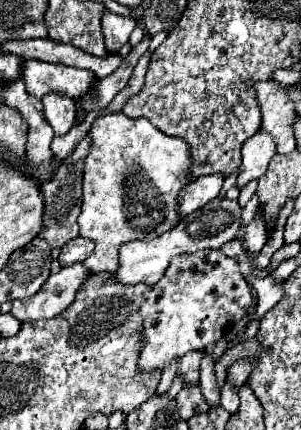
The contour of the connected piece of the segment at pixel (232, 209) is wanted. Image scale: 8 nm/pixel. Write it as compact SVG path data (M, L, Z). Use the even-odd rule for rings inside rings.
M216 197L210 203L206 203L206 207L194 211L192 215L186 215L174 229L162 233L158 239L124 243L120 247L120 257L118 257L120 267L118 271L112 273L112 279L122 285L156 283L164 275L172 257L182 253L196 253L200 249L220 249L226 241L232 241L240 229L240 215L242 215L242 207L238 205L238 201Z

